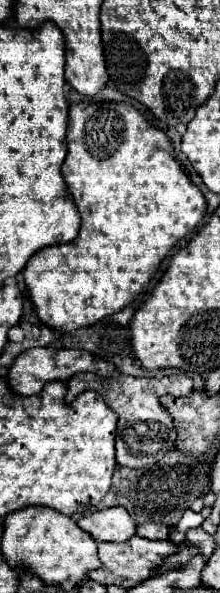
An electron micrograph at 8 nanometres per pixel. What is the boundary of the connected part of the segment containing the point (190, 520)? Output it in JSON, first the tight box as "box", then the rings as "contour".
{"box":[170,509,204,544],"contour":[[[187,509],[174,530],[170,532],[170,540],[175,544],[182,543],[186,539],[186,532],[191,528],[200,527],[204,519],[200,513],[196,513],[190,509]]]}

